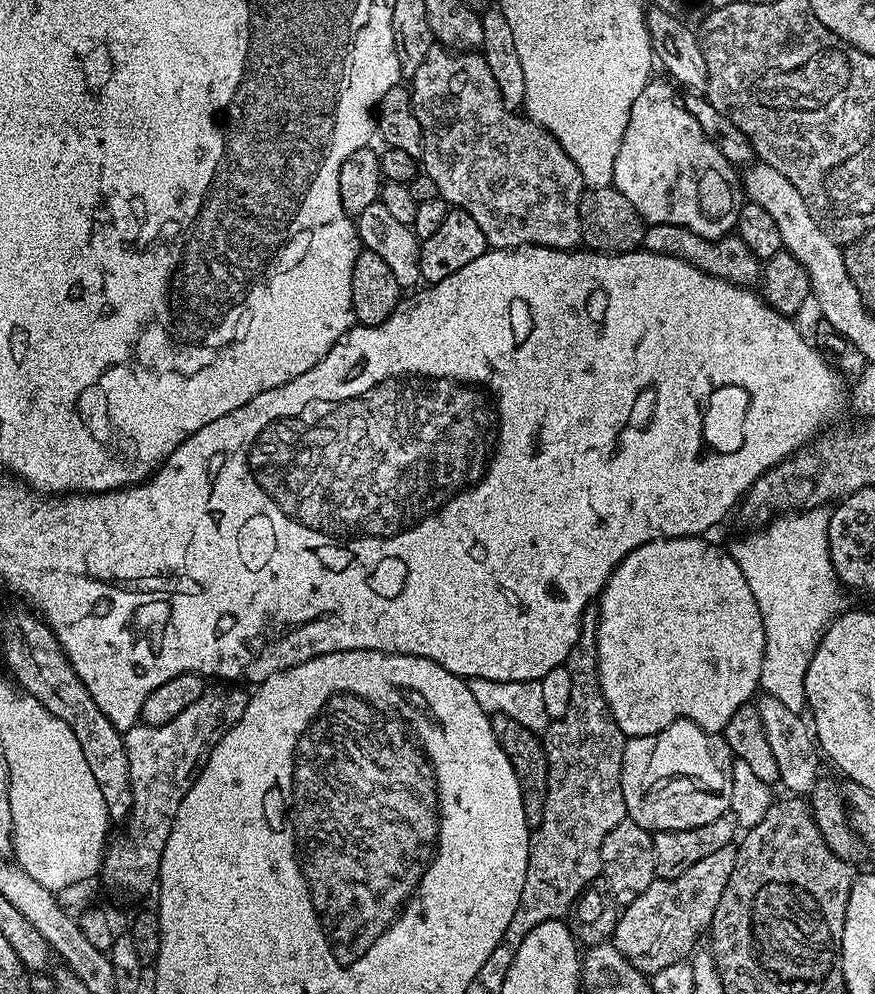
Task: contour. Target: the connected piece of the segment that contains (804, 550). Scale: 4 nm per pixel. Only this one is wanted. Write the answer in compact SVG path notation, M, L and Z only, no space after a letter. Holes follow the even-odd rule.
M827 507L777 515L765 532L748 536L730 548L742 574L746 574L746 582L750 582L750 594L758 602L764 623L766 646L760 688L792 711L805 707L806 670L820 643L824 616L840 604L836 585L841 582L828 553L829 515ZM792 652L804 653L795 656Z

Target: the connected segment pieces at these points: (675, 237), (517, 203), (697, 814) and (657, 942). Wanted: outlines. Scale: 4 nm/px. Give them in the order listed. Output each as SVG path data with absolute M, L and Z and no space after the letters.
M648 224L644 230L643 251L673 256L694 265L706 274L716 276L719 280L729 280L731 284L756 286L762 280L762 261L735 234L719 236L717 240L708 240L702 234L696 234L686 226L677 224Z
M434 50L424 59L422 66L418 66L418 70L411 73L410 80L412 80L412 84L410 83L412 109L422 126L422 134L424 135L423 175L425 172L432 179L433 186L440 191L437 192L439 199L445 200L453 208L466 210L466 214L470 214L470 218L474 218L474 222L478 222L482 234L486 234L489 249L520 248L524 244L537 244L567 252L581 247L580 197L586 191L586 182L580 177L578 166L574 166L570 154L566 154L566 150L562 150L560 143L545 128L532 123L523 115L517 114L504 103L502 94L494 82L494 74L490 74L490 66L486 66L483 55L477 54L475 51L458 53L451 50Z
M676 720L666 730L662 730L657 736L633 736L625 739L624 753L622 754L622 774L620 781L622 782L622 798L626 802L626 810L628 811L627 819L633 820L638 826L647 828L649 832L655 834L657 832L665 832L666 830L684 830L686 828L701 828L710 822L714 822L720 816L729 815L729 808L638 808L638 798L644 794L644 790L652 784L652 780L658 780L670 772L676 772L676 766L672 766L672 762L666 762L666 758L674 752L674 750L682 750L682 744L694 744L694 742L704 742L706 746L712 746L716 750L716 766L714 772L720 772L716 784L712 788L716 788L718 792L726 792L730 794L732 789L732 762L733 755L728 743L724 741L723 735L704 732L693 720Z
M721 844L706 858L694 862L690 870L678 874L676 880L657 878L634 902L623 905L614 943L635 971L653 974L693 955L696 939L703 932L705 935L714 910L718 910L722 890L726 890L726 882L730 882L730 873L734 871L735 857L736 848L732 844Z

